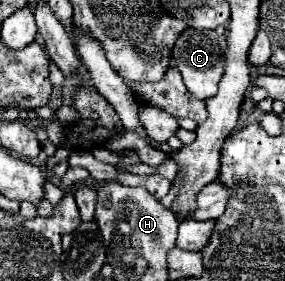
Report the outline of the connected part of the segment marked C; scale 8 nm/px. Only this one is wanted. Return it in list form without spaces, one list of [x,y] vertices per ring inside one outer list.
[[[190,28],[180,34],[180,38],[174,44],[172,50],[174,62],[178,70],[182,72],[184,84],[190,94],[196,98],[210,98],[216,94],[218,82],[224,76],[224,64],[226,64],[226,36],[218,34],[216,30],[206,30],[206,28]]]

